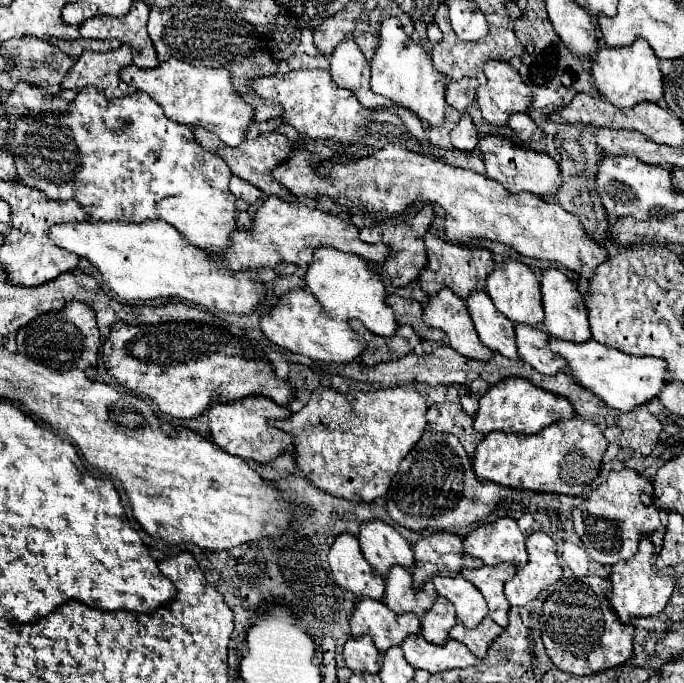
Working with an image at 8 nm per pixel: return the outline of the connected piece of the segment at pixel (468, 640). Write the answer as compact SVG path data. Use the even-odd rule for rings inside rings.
M486 617L476 629L466 629L464 625L456 623L452 627L452 631L450 631L450 637L460 641L460 643L464 643L476 657L482 659L486 655L490 643L496 637L500 637L500 631L504 631L504 629L500 625L496 625L490 617Z

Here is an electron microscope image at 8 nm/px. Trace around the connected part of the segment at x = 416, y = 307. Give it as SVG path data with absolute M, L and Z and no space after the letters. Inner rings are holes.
M390 295L386 301L388 301L388 305L394 309L396 321L398 321L400 325L412 325L414 331L416 331L422 339L428 337L430 327L426 327L424 321L422 321L422 305L420 305L418 301L404 299L404 297L398 297L398 295Z

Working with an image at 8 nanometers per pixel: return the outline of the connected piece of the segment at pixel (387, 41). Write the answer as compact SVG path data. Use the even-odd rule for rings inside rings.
M388 17L382 23L380 45L370 61L370 67L372 67L370 87L376 95L382 95L392 103L412 111L420 121L428 123L430 127L440 127L444 123L446 111L444 93L448 79L444 79L444 75L432 67L428 53L404 33L398 17Z

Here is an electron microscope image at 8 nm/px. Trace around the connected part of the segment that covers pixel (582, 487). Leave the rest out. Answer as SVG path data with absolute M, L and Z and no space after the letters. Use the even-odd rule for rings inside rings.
M574 417L570 421L560 421L554 423L540 433L534 435L524 435L524 433L502 433L502 431L492 431L486 435L472 457L472 469L480 481L492 481L504 487L512 489L526 489L534 493L564 493L564 495L582 495L590 489L592 481L598 477L600 471L600 459L602 453L608 447L608 441L602 435L602 427L594 425L590 421L584 421L580 417Z

